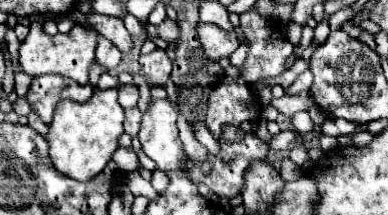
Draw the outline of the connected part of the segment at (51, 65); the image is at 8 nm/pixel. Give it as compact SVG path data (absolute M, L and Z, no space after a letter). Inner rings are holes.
M33 24L33 30L25 38L25 42L19 48L19 70L29 76L41 76L41 74L61 74L75 82L87 82L89 80L89 64L95 58L95 46L97 46L97 32L85 32L81 26L73 26L67 34L49 36L43 32L43 28Z

